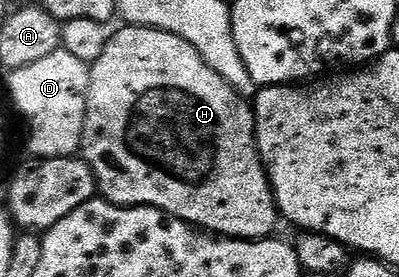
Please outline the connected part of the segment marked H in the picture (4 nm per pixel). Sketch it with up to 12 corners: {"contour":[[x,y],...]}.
{"contour":[[122,25],[80,157],[114,206],[238,240],[279,223],[253,107]]}

